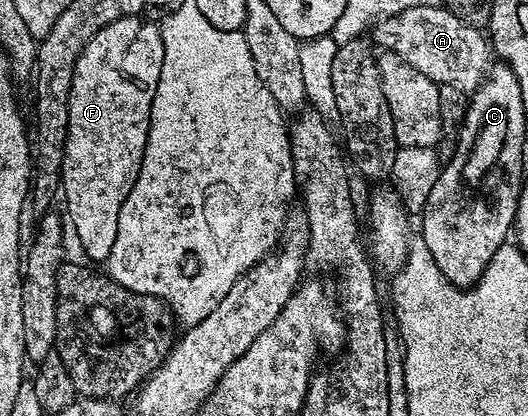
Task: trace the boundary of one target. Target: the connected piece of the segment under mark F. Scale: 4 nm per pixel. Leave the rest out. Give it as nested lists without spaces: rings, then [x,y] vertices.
[[[127,16],[121,20],[115,20],[112,24],[106,25],[82,50],[82,54],[76,59],[74,66],[74,80],[70,86],[70,122],[66,134],[66,150],[62,158],[62,174],[60,175],[60,187],[62,189],[62,200],[68,207],[66,220],[76,231],[76,240],[84,247],[84,252],[92,260],[107,261],[110,250],[114,250],[114,237],[118,235],[118,214],[122,214],[122,202],[126,202],[126,194],[134,190],[134,182],[138,182],[138,170],[142,166],[142,158],[148,149],[148,131],[150,130],[150,106],[154,102],[154,94],[158,90],[158,78],[162,74],[162,58],[164,57],[164,43],[160,33],[160,24],[140,16]]]

